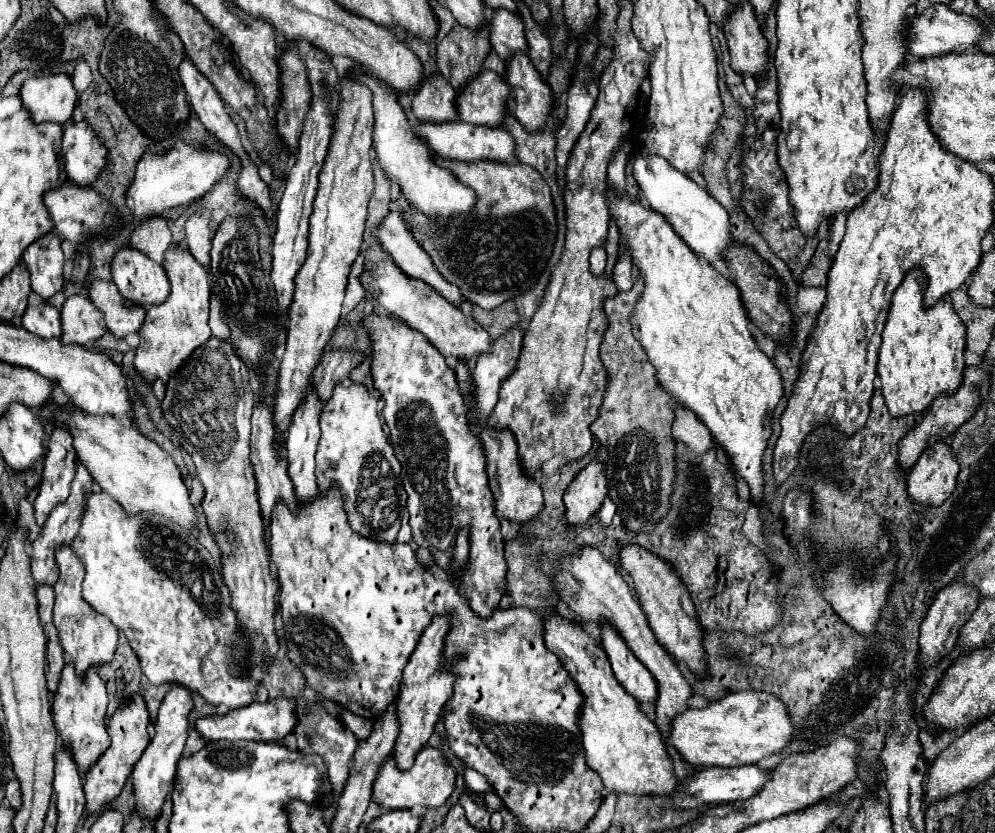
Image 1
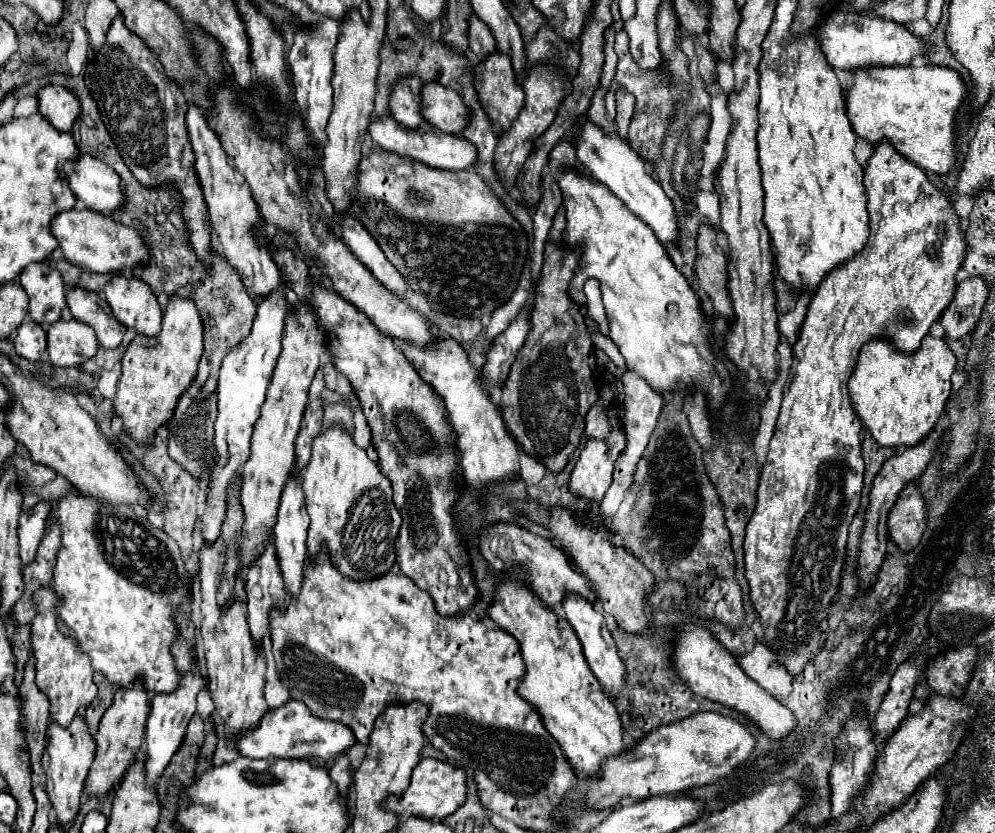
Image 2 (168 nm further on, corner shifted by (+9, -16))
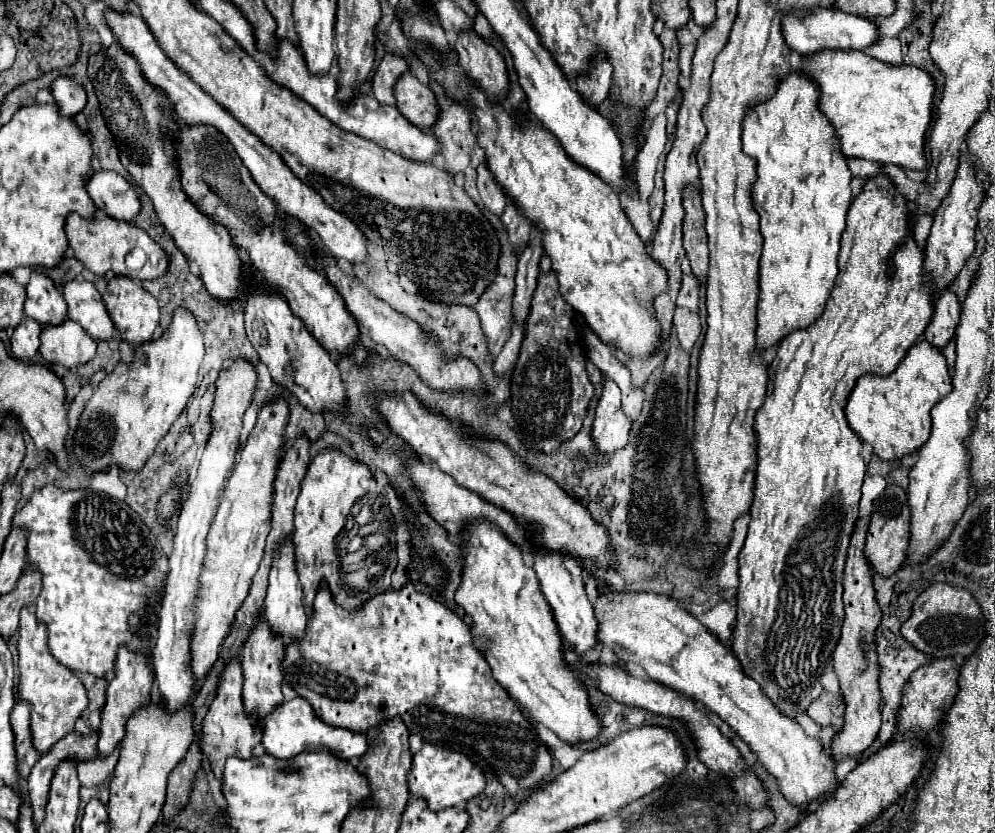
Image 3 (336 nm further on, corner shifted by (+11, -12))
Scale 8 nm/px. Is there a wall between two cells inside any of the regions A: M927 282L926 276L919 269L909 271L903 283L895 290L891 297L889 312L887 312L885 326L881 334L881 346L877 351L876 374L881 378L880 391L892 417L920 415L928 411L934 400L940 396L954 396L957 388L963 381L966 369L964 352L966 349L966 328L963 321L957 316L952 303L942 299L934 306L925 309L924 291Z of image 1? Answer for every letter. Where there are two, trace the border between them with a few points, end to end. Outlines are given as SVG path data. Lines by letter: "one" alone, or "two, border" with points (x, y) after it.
A: one

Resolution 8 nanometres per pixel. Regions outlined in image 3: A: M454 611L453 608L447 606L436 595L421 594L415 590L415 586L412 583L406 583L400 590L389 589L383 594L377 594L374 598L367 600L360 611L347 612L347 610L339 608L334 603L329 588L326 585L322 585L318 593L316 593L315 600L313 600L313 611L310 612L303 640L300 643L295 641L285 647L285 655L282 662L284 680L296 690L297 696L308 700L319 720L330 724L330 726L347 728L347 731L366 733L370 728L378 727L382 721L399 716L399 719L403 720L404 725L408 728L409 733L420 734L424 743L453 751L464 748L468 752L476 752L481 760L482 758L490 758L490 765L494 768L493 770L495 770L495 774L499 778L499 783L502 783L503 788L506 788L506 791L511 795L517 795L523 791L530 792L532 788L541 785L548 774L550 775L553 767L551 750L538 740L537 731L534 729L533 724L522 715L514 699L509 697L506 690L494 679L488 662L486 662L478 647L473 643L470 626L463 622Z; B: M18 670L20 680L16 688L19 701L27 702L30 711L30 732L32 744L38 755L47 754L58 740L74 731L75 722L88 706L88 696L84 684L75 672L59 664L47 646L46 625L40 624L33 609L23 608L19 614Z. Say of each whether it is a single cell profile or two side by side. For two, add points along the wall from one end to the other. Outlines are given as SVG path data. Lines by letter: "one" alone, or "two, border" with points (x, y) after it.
A: one
B: one

